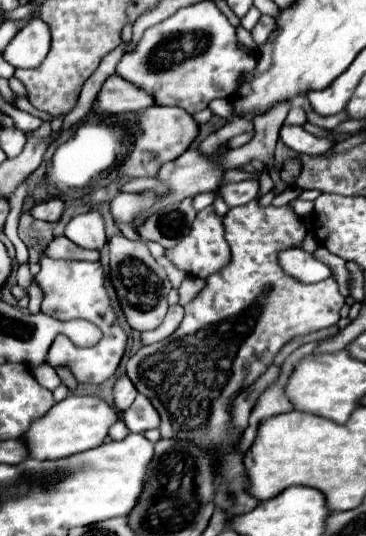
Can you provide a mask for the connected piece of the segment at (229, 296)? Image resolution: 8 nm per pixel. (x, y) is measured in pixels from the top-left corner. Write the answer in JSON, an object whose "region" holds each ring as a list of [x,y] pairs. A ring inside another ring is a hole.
{"region":[[[262,174],[260,196],[244,206],[230,208],[224,216],[226,242],[232,250],[232,260],[224,270],[206,280],[206,288],[186,306],[186,316],[178,330],[162,342],[142,346],[128,360],[128,378],[140,394],[152,400],[152,406],[160,414],[162,438],[192,440],[206,450],[216,450],[222,444],[224,430],[228,428],[228,410],[234,394],[250,386],[266,370],[266,366],[272,364],[276,352],[290,338],[332,326],[340,320],[344,296],[332,276],[318,284],[304,284],[282,270],[278,254],[288,248],[298,248],[304,242],[306,226],[290,206],[260,206],[260,198],[272,186],[270,176]]]}

